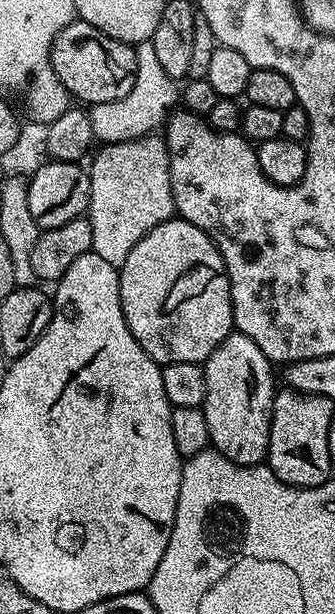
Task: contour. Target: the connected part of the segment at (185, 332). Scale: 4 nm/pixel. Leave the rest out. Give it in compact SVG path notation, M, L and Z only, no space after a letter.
M175 217L156 225L143 239L132 245L132 253L120 265L118 273L120 301L132 337L155 363L165 365L176 361L205 364L206 359L235 330L230 282L226 266L216 245L203 231L187 219Z

